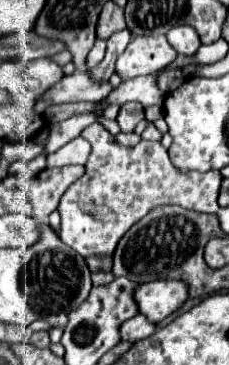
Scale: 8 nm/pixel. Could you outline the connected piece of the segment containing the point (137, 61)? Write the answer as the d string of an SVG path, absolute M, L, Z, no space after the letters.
M165 35L159 37L135 37L127 49L117 59L117 73L121 79L131 79L137 75L151 75L167 65L171 65L177 57L177 51L169 45Z

